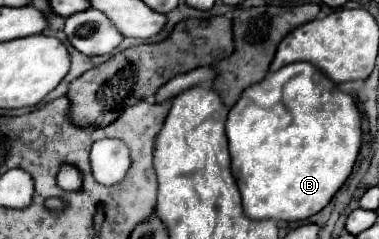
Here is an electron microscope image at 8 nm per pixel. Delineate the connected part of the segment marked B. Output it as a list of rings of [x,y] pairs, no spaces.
[[[301,61],[267,73],[263,81],[245,89],[227,117],[231,169],[241,191],[245,215],[251,219],[303,221],[319,213],[351,175],[361,149],[361,135],[361,111],[357,101],[339,91],[315,65]]]

